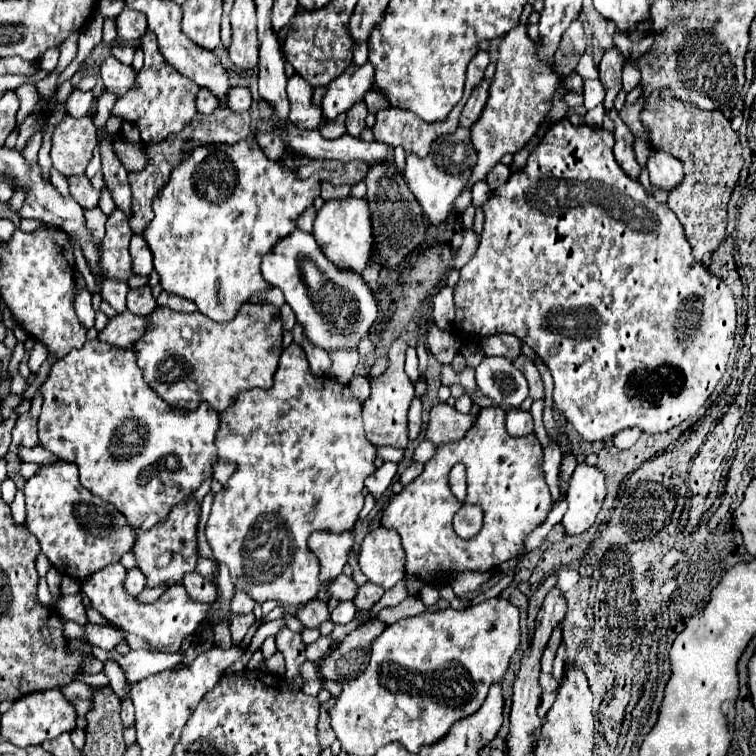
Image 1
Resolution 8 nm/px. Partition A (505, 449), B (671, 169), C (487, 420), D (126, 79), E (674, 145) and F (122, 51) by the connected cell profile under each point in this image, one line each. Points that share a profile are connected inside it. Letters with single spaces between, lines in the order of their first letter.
A C
B
D
E
F

